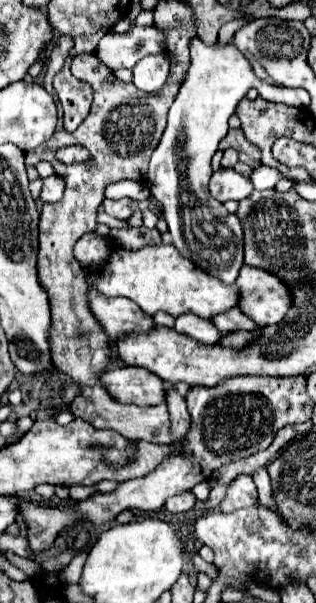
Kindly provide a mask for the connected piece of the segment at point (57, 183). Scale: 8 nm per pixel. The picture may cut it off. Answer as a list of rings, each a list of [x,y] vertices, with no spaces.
[[[57,174],[47,176],[43,180],[43,190],[41,190],[41,200],[43,202],[57,202],[63,196],[63,178]]]

